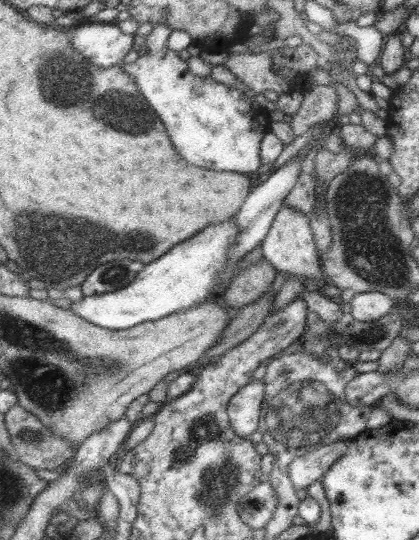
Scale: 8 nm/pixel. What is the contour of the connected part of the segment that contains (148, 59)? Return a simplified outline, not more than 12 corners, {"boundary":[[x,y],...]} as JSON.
{"boundary":[[153,25],[124,72],[182,160],[256,173],[269,112]]}

